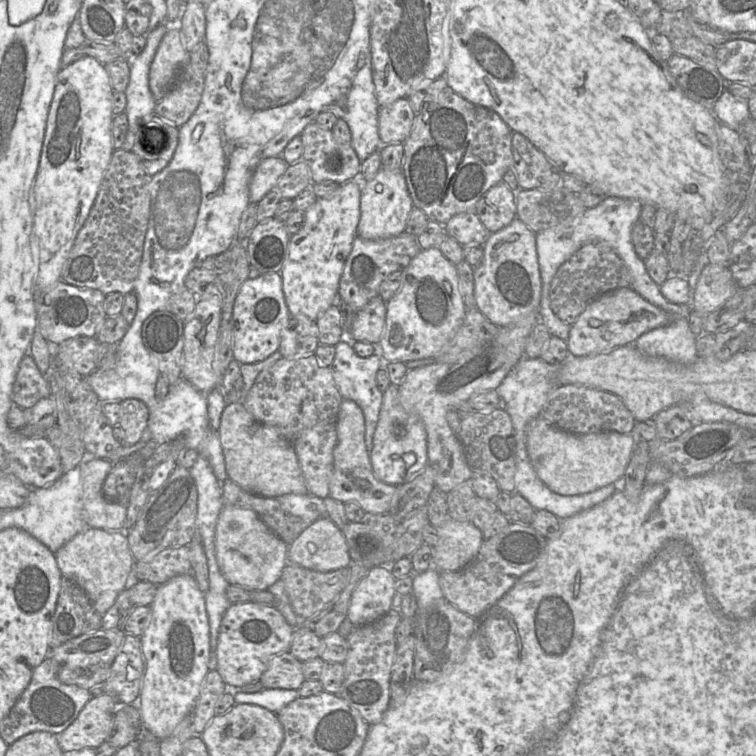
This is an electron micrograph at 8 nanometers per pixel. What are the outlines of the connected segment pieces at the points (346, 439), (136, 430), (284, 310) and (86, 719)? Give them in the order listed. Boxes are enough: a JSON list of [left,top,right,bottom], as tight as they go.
[[329,399,397,513],[119,399,149,446],[233,273,291,364],[57,693,119,754]]

